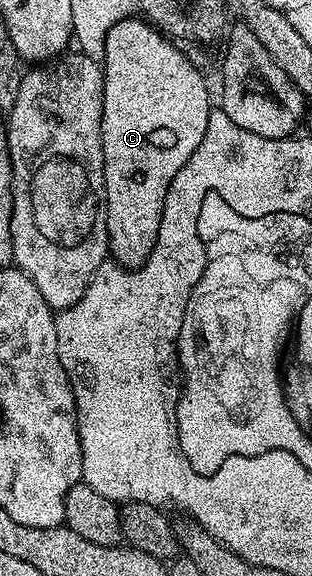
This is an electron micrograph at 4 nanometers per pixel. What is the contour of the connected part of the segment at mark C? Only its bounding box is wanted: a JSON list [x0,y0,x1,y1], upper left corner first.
[102,16,210,269]

